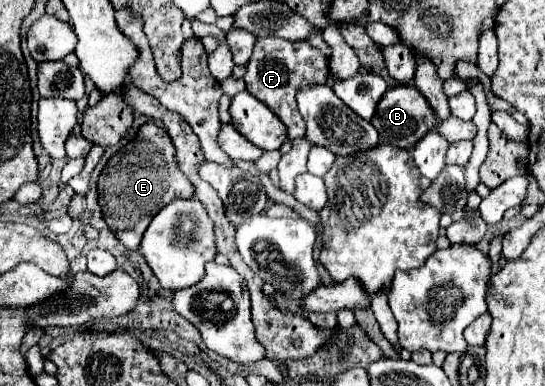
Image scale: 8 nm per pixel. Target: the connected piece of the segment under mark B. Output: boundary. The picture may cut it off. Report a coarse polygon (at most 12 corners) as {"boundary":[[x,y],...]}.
{"boundary":[[413,85],[387,89],[371,125],[413,149],[437,119]]}

